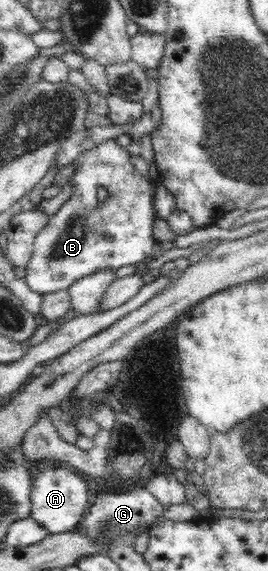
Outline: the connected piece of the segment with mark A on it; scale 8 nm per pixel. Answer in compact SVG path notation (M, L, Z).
M64 463L58 467L46 467L34 476L30 517L50 534L75 531L81 516L88 511L88 490L86 480L73 467Z

